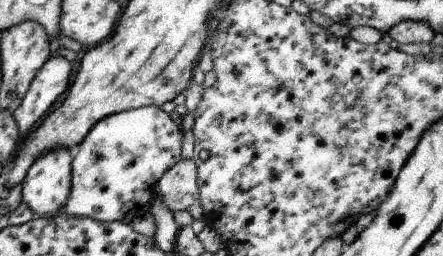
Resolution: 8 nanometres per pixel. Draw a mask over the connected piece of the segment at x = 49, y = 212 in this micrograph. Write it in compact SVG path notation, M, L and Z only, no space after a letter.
M56 148L56 150L44 152L30 166L23 182L22 201L26 202L35 218L54 218L62 214L64 204L68 202L68 196L70 196L72 184L71 164L72 155L69 148Z

